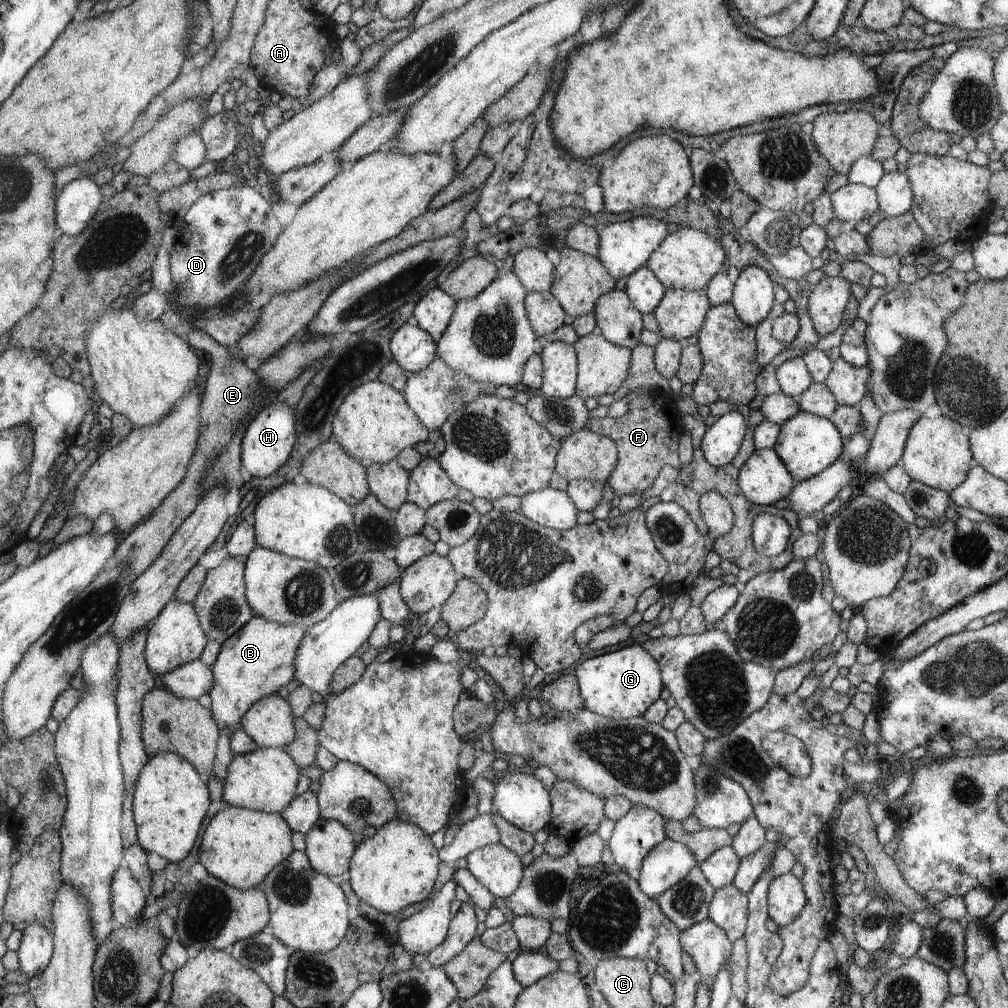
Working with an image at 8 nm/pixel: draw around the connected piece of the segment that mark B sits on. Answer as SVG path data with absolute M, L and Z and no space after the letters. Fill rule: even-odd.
M255 617L221 644L220 652L211 666L214 687L207 692L212 698L212 712L220 731L232 734L240 729L244 716L254 704L267 696L278 694L282 686L286 687L294 680L295 658L307 628Z

